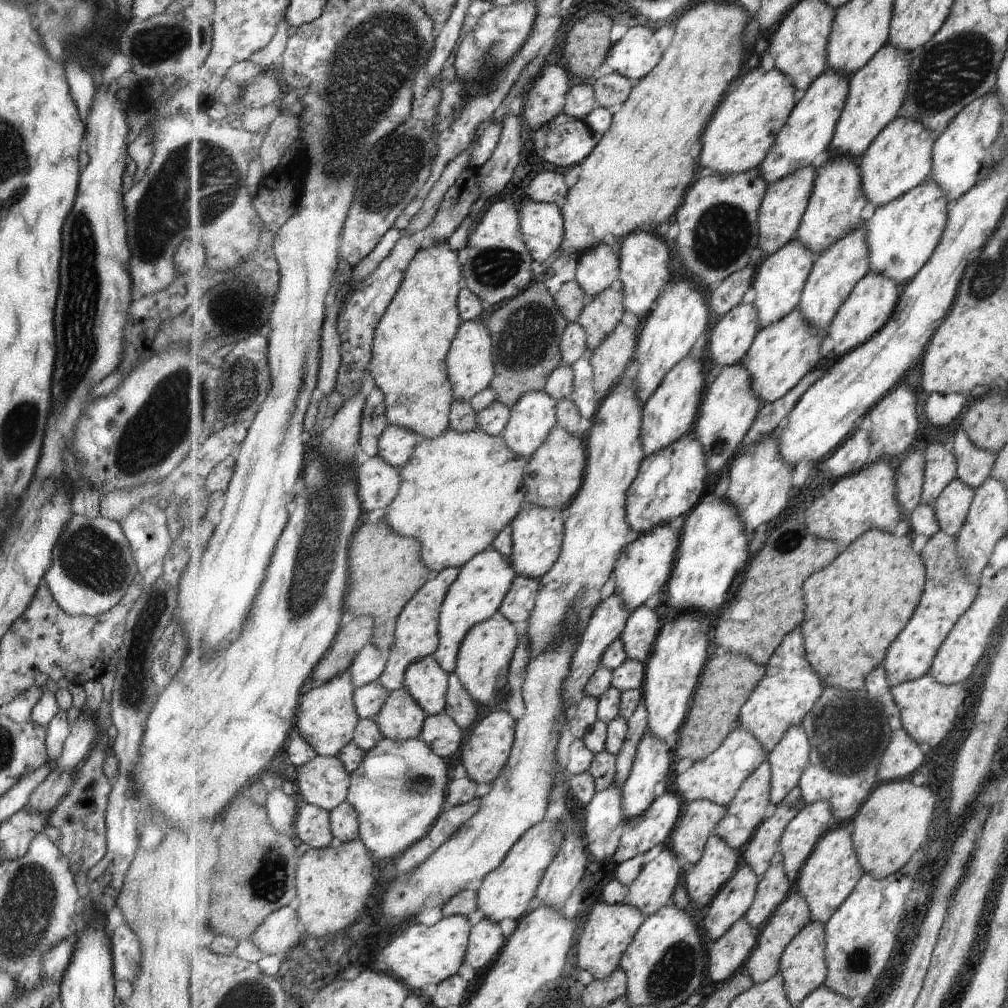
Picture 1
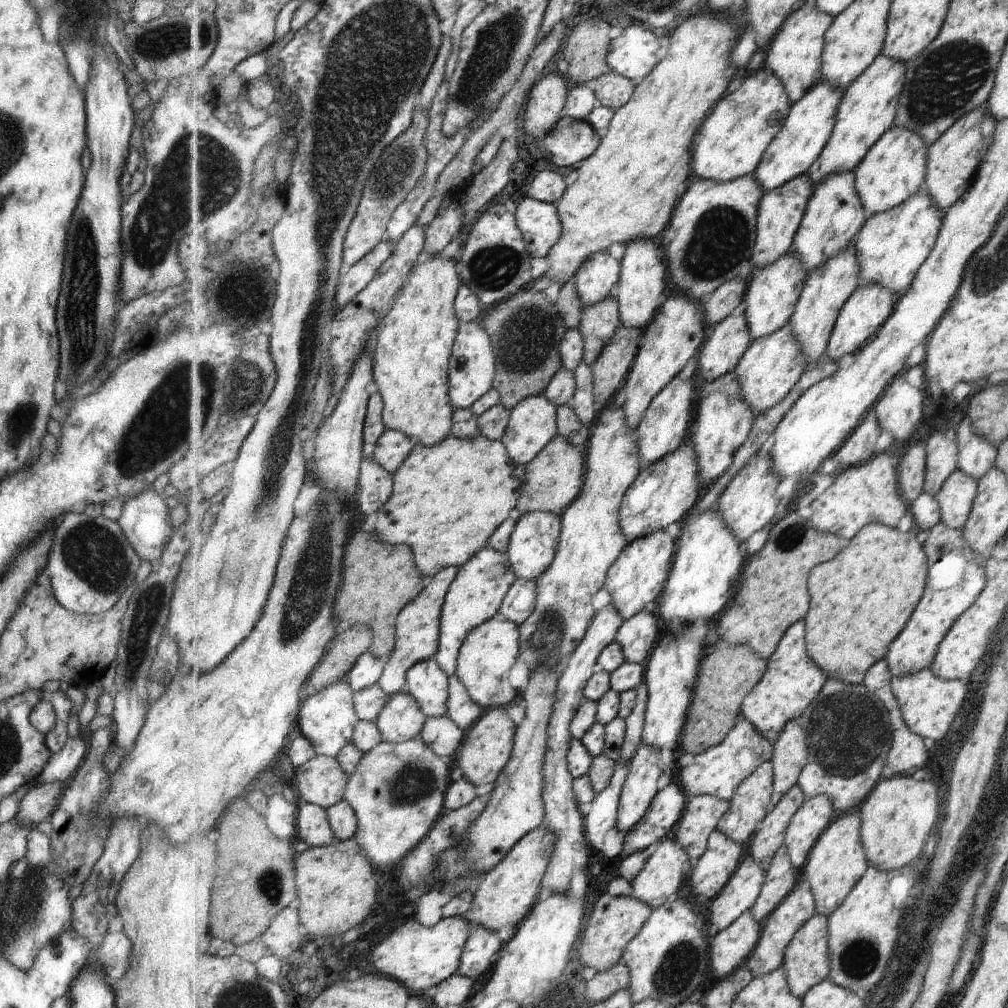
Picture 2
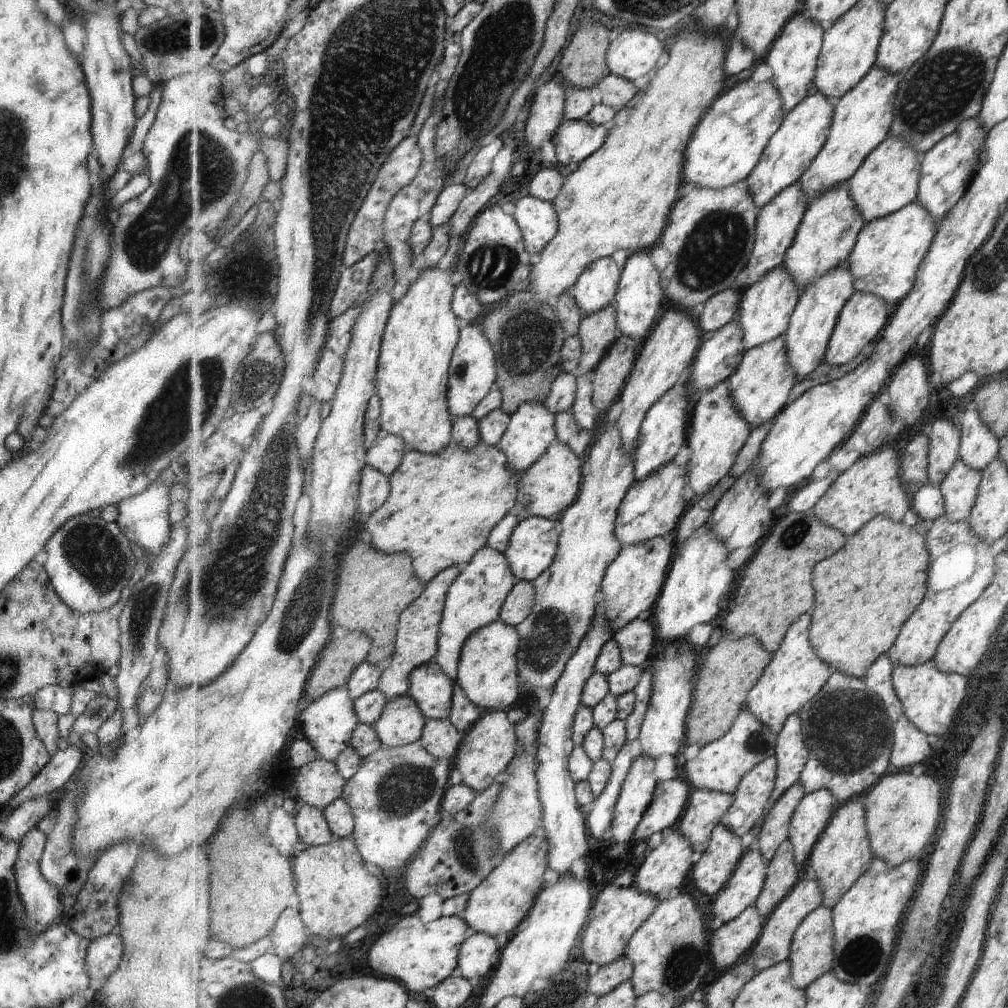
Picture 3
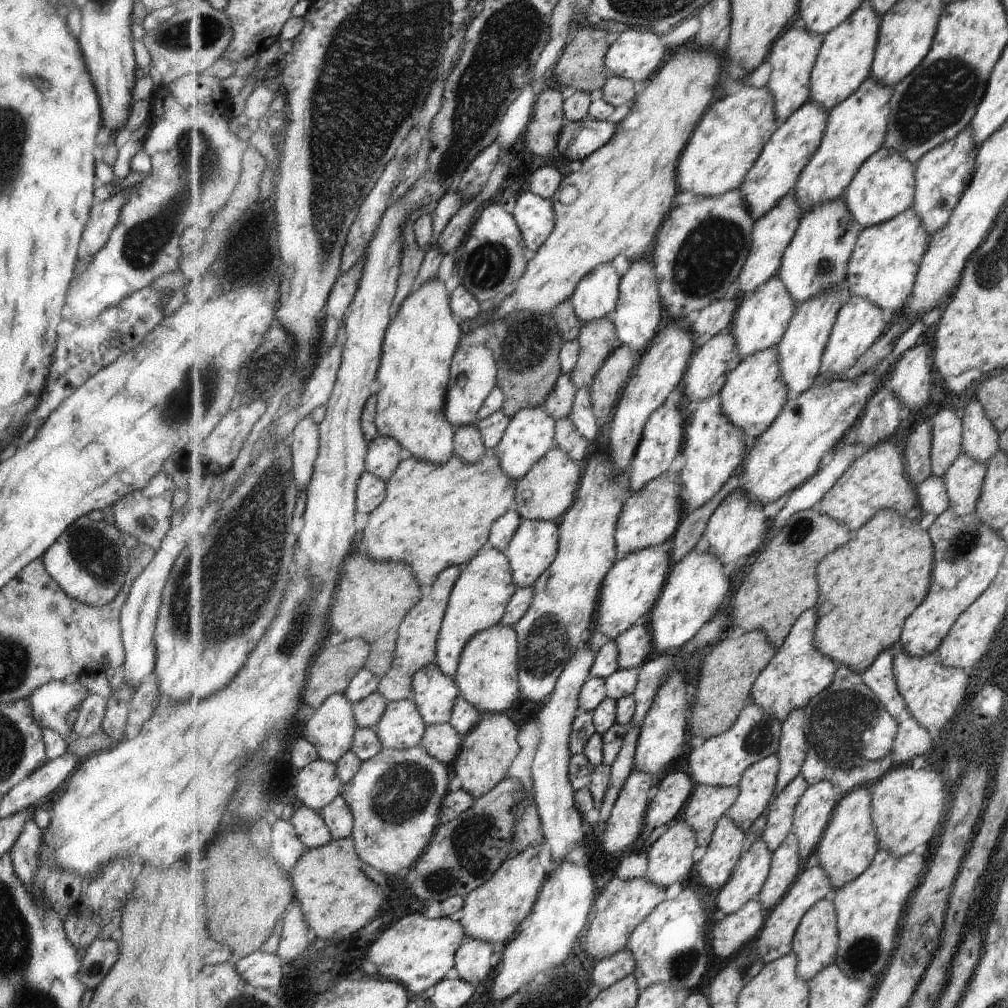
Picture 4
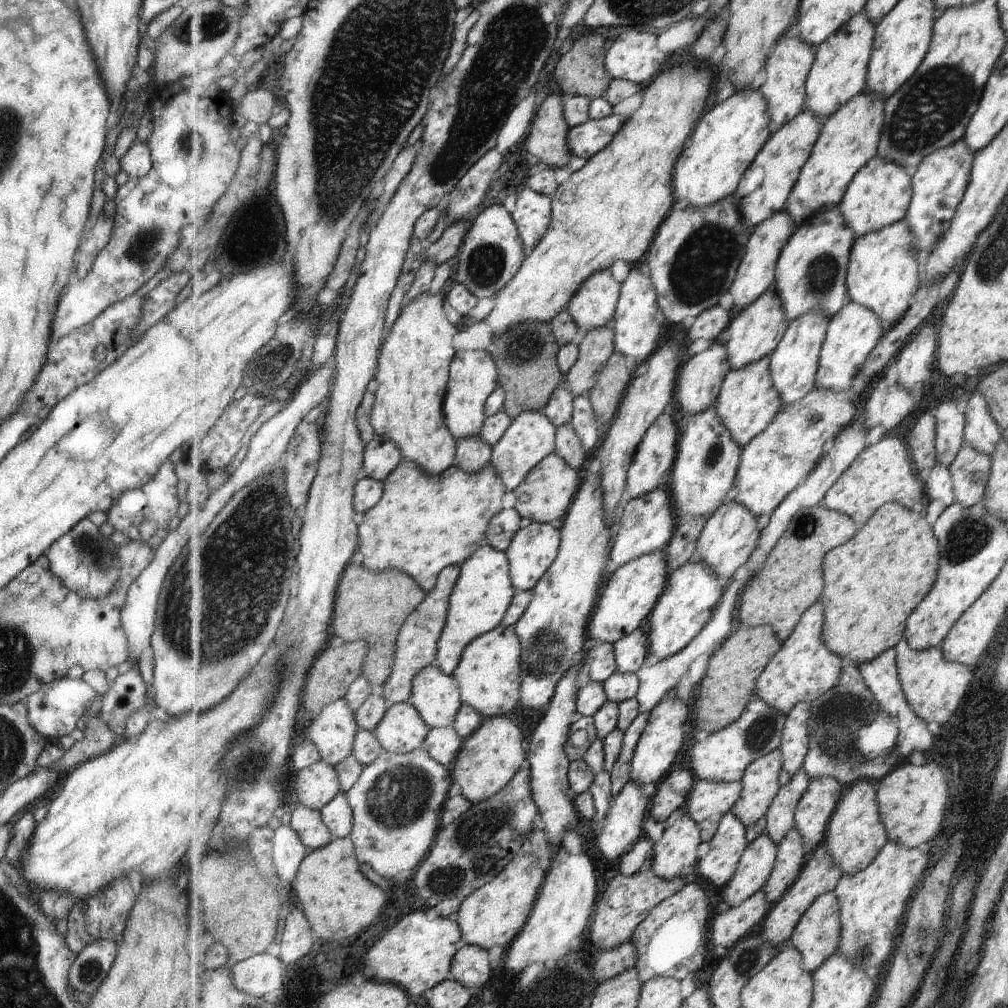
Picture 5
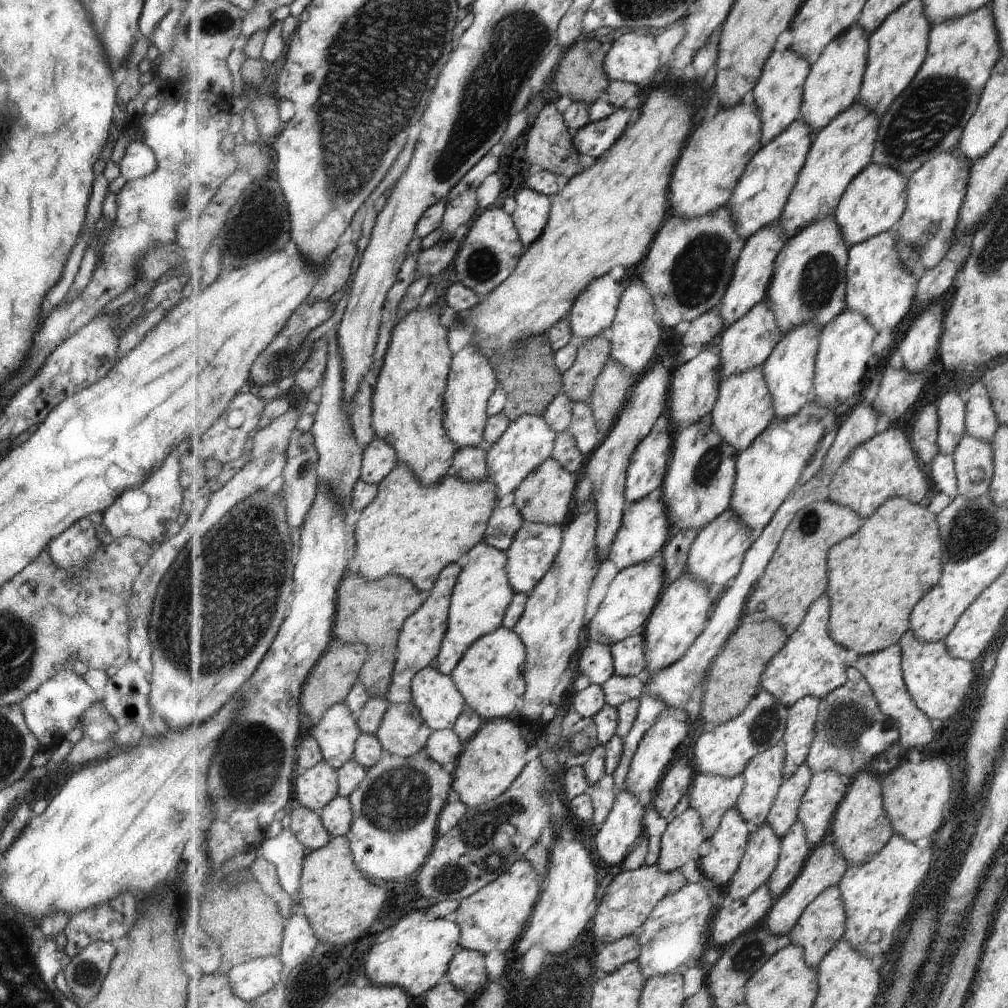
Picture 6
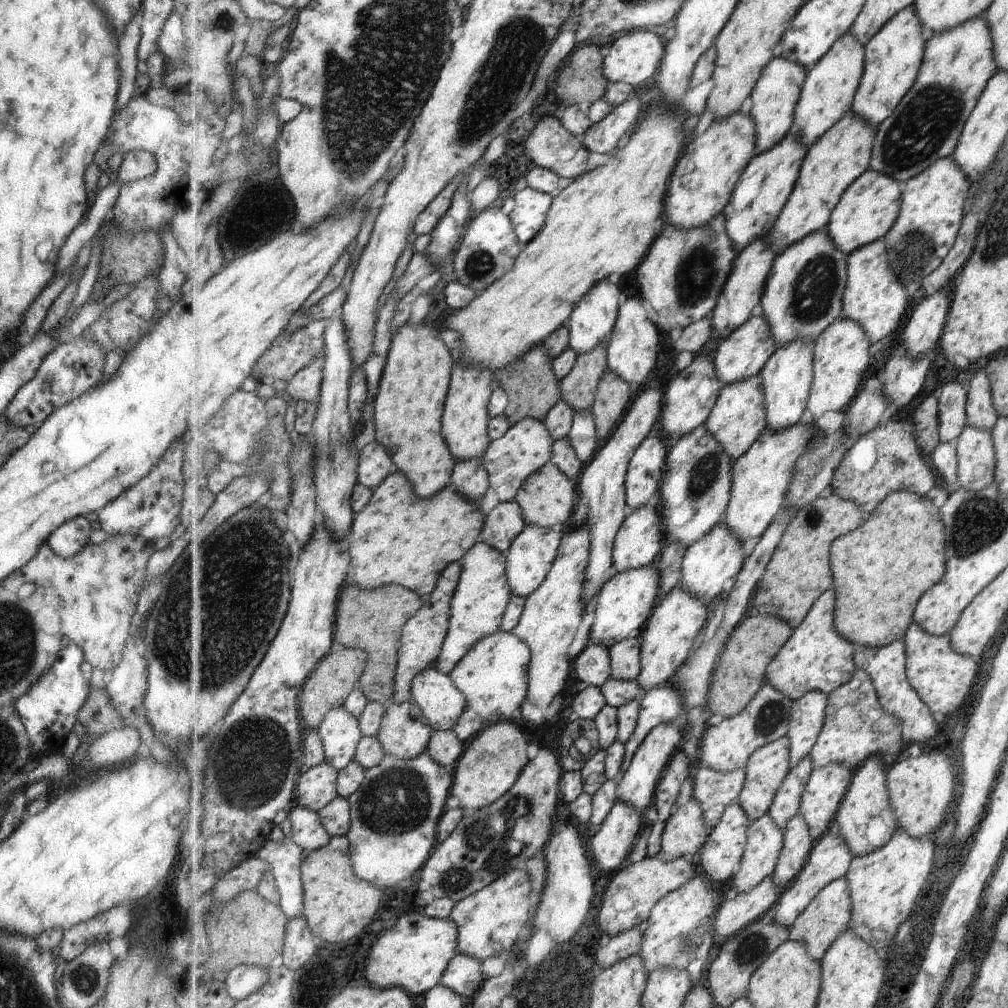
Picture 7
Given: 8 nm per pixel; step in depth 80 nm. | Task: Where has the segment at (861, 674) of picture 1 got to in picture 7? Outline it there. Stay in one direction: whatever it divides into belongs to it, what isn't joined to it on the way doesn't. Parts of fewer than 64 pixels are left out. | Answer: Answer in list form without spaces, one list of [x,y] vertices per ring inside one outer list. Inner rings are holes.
[[[909,491],[891,493],[880,505],[871,508],[870,517],[864,524],[865,526],[861,525],[861,530],[854,530],[844,537],[839,537],[833,543],[831,549],[834,590],[837,595],[835,626],[839,634],[843,638],[849,639],[852,643],[857,642],[863,647],[886,647],[895,641],[904,640],[905,635],[908,633],[908,628],[914,622],[914,612],[920,598],[938,582],[941,582],[947,572],[945,525],[941,518],[940,508],[937,508],[932,500],[927,500],[927,498]]]

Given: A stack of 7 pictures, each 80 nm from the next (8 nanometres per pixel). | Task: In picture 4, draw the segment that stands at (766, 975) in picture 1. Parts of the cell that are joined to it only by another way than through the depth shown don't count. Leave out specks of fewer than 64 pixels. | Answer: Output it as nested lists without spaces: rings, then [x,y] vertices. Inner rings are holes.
[[[817,854],[810,856],[812,862],[808,868],[800,874],[796,880],[796,884],[783,897],[783,900],[769,912],[760,936],[752,942],[752,947],[757,949],[757,952],[760,954],[760,959],[765,965],[792,953],[792,942],[801,921],[804,920],[805,914],[819,901],[832,896],[832,880],[828,877],[827,871],[823,866],[815,862],[817,858]]]

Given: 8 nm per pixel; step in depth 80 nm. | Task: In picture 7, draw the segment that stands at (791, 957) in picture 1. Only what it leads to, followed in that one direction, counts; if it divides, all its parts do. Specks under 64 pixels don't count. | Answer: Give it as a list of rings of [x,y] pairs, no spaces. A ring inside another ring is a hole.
[[[843,877],[829,883],[818,895],[815,901],[808,906],[803,914],[790,928],[791,940],[803,941],[808,946],[809,954],[821,962],[832,944],[850,928],[852,922],[852,898],[848,880]]]

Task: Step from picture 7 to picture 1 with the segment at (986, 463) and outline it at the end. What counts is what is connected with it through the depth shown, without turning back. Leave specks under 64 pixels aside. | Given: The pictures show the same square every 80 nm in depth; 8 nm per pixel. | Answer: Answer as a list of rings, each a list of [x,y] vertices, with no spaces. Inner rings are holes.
[[[955,479],[933,504],[932,509],[940,524],[940,530],[956,537],[965,524],[976,491]]]

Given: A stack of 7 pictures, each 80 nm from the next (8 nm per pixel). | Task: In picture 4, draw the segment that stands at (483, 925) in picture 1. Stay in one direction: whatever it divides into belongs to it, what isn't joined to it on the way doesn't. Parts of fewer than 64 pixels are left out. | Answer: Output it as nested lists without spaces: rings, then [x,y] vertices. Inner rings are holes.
[[[467,937],[456,954],[456,971],[459,978],[472,985],[487,980],[494,968],[491,964],[493,952],[493,943],[475,937]]]

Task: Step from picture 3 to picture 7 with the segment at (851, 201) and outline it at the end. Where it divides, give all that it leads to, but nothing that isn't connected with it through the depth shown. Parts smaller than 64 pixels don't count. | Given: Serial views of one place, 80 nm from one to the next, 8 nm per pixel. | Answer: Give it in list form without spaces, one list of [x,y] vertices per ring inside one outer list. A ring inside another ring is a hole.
[[[827,228],[816,230],[800,241],[794,242],[776,256],[759,311],[772,324],[772,333],[779,346],[805,337],[813,337],[817,340],[824,330],[827,330],[838,318],[841,318],[844,312],[844,292],[847,288],[848,254],[845,254],[834,243]]]

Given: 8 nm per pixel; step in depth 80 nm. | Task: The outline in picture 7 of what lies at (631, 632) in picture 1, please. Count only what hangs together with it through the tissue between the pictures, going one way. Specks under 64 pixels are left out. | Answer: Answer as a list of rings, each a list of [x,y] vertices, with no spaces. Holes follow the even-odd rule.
[[[639,635],[626,638],[610,648],[612,678],[638,680],[642,673],[642,639]]]

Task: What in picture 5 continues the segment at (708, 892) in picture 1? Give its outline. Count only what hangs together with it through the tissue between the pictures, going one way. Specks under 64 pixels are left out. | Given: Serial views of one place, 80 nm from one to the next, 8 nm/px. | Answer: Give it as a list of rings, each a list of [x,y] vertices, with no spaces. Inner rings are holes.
[[[733,813],[724,814],[720,829],[709,843],[710,851],[698,861],[699,872],[717,888],[725,888],[735,876],[749,843],[744,822]]]

